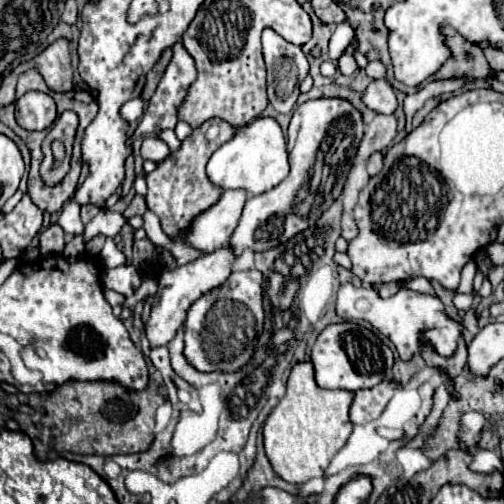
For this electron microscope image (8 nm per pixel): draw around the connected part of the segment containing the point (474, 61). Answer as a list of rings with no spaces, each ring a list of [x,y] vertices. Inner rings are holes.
[[[441,25],[441,35],[445,35],[445,45],[451,49],[451,57],[435,73],[435,79],[447,79],[453,75],[467,75],[477,79],[491,75],[491,67],[477,45],[465,41],[449,25]]]

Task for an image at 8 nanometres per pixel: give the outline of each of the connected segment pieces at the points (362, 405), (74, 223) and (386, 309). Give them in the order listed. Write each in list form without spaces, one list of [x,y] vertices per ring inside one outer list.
[[[385,379],[371,389],[355,391],[355,399],[353,399],[351,413],[349,413],[351,421],[357,423],[357,425],[363,425],[363,423],[377,419],[383,413],[383,409],[387,407],[387,403],[391,401],[397,387],[399,387],[397,381]]]
[[[67,203],[63,207],[63,213],[59,217],[59,225],[63,227],[65,233],[71,233],[71,235],[81,235],[83,233],[83,221],[79,217],[79,205],[77,203]]]
[[[341,285],[337,293],[337,315],[341,319],[363,319],[377,327],[385,337],[393,341],[403,361],[411,361],[419,353],[421,343],[429,345],[441,357],[453,357],[463,325],[445,313],[445,305],[437,297],[429,297],[411,289],[401,289],[395,295],[383,299],[373,287]]]

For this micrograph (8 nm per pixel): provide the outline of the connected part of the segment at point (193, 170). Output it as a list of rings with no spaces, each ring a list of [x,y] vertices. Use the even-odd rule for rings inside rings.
[[[217,117],[207,119],[201,127],[193,129],[187,139],[181,141],[181,147],[177,151],[171,151],[163,161],[159,161],[153,173],[147,173],[147,207],[161,219],[161,227],[171,239],[181,239],[193,221],[219,201],[223,189],[209,181],[205,165],[213,151],[217,151],[225,141],[233,139],[233,135],[235,131],[227,121]]]

